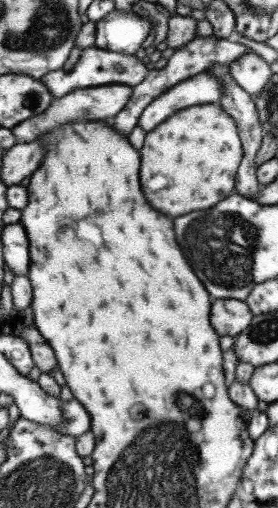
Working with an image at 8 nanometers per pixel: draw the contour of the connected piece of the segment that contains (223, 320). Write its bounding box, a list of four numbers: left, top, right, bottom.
[212,299,255,337]

